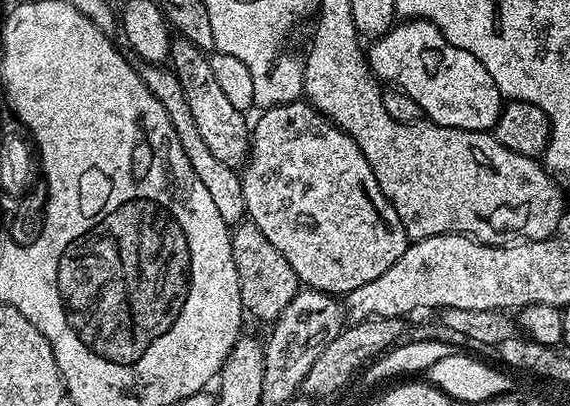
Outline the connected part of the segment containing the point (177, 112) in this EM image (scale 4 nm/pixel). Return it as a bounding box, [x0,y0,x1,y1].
[139,64,246,227]

